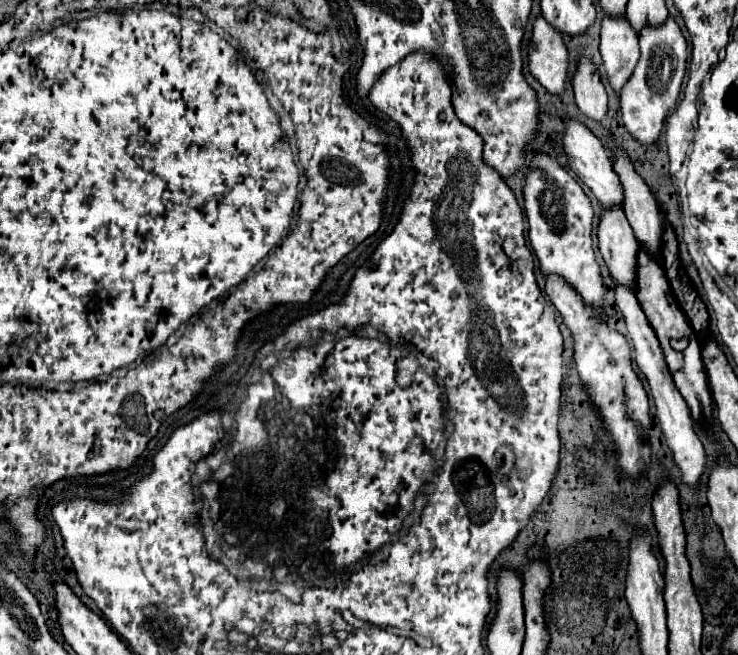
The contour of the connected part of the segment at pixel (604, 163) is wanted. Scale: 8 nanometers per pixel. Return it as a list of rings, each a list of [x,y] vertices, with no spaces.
[[[568,118],[566,126],[564,126],[564,134],[562,134],[562,144],[564,144],[564,152],[568,156],[570,168],[592,190],[592,194],[598,198],[598,202],[604,208],[614,206],[614,204],[622,206],[622,186],[620,186],[620,180],[618,180],[616,172],[612,170],[610,156],[608,156],[606,148],[602,146],[602,142],[580,120]]]

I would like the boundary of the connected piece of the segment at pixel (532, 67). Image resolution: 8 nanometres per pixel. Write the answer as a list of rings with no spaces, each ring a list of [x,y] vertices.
[[[538,16],[532,24],[528,70],[548,92],[560,94],[564,90],[568,52],[560,32],[556,32],[542,16]]]

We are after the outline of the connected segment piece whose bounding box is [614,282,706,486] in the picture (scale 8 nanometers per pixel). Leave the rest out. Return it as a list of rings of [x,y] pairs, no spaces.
[[[614,282],[614,298],[616,298],[618,310],[622,312],[622,316],[626,320],[628,334],[632,338],[634,352],[636,352],[636,364],[638,364],[640,372],[646,376],[646,380],[650,384],[650,390],[652,390],[652,396],[654,396],[654,402],[656,402],[656,416],[660,420],[660,426],[662,426],[662,432],[664,432],[664,436],[668,440],[668,446],[670,446],[670,450],[674,454],[674,460],[676,460],[676,464],[682,470],[682,478],[684,478],[684,482],[688,486],[698,486],[698,480],[700,480],[700,476],[704,472],[706,454],[704,454],[702,442],[698,440],[698,436],[696,436],[696,432],[692,428],[690,408],[688,408],[686,400],[682,398],[682,394],[678,392],[678,388],[674,384],[674,378],[672,378],[672,374],[670,374],[670,370],[666,366],[666,360],[664,360],[662,348],[658,344],[658,338],[652,332],[654,328],[648,324],[648,318],[642,312],[642,308],[640,308],[640,304],[638,304],[636,294],[632,292],[632,288]]]

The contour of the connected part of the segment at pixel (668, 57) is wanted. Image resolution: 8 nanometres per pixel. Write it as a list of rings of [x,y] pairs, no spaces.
[[[668,16],[660,26],[648,26],[640,32],[640,60],[622,88],[620,102],[628,132],[642,144],[654,144],[660,130],[664,128],[668,110],[674,106],[680,94],[680,84],[686,70],[686,38],[672,16]]]

